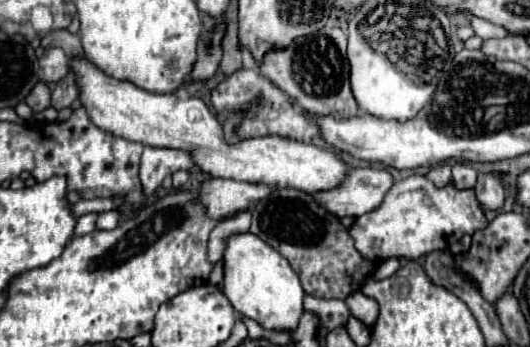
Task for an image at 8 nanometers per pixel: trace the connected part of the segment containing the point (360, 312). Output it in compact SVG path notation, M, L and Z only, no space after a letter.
M355 290L345 298L345 304L349 306L351 316L361 320L367 328L371 328L375 324L377 314L379 314L379 304L373 298L365 296L361 290Z

